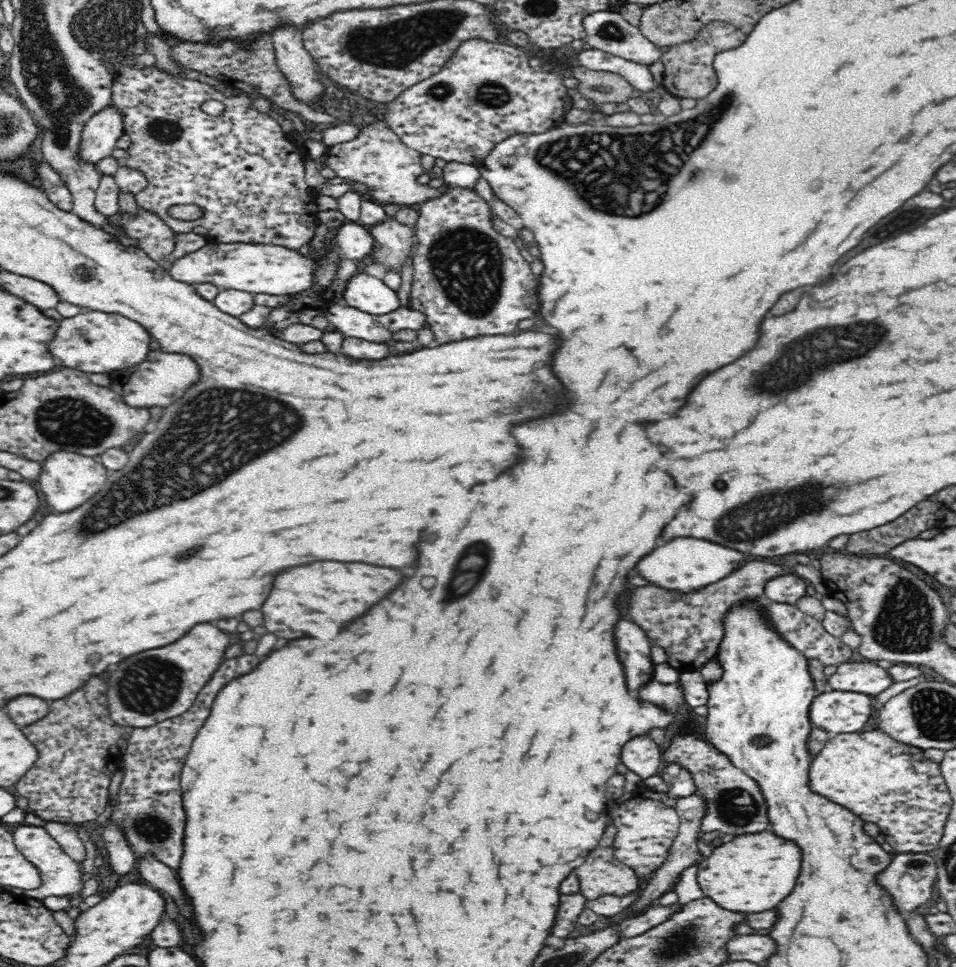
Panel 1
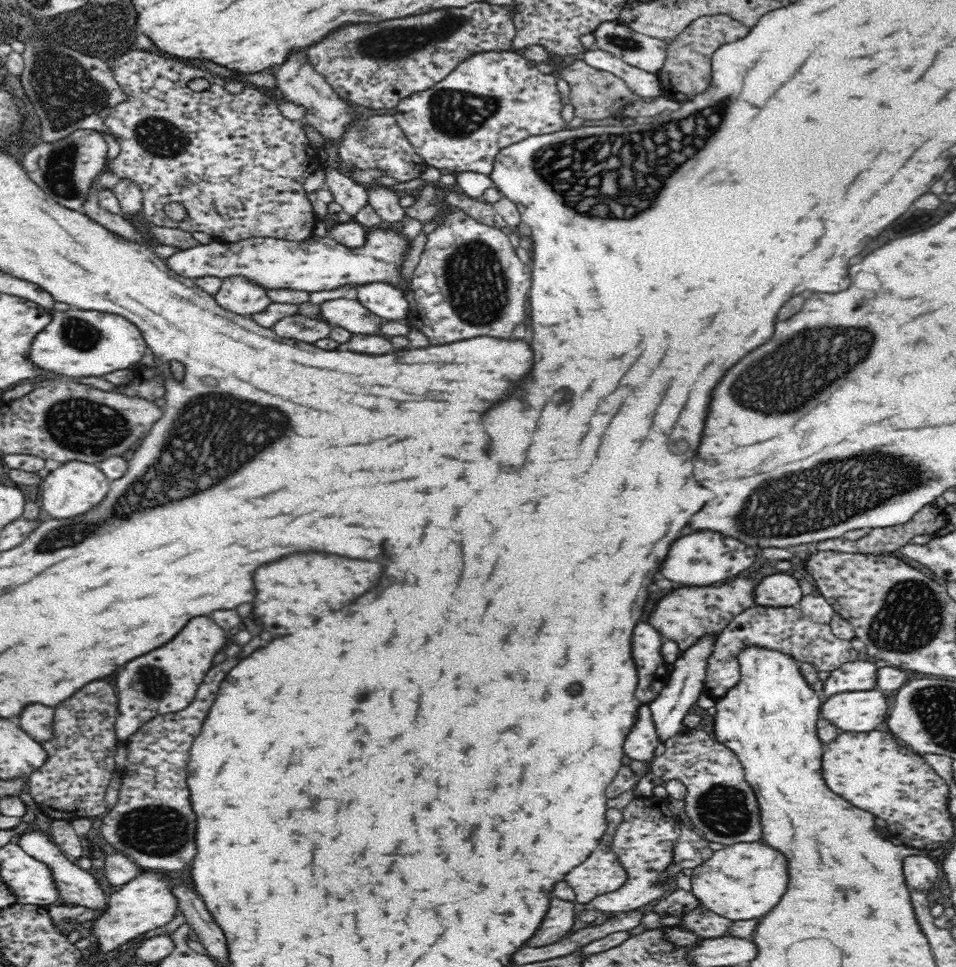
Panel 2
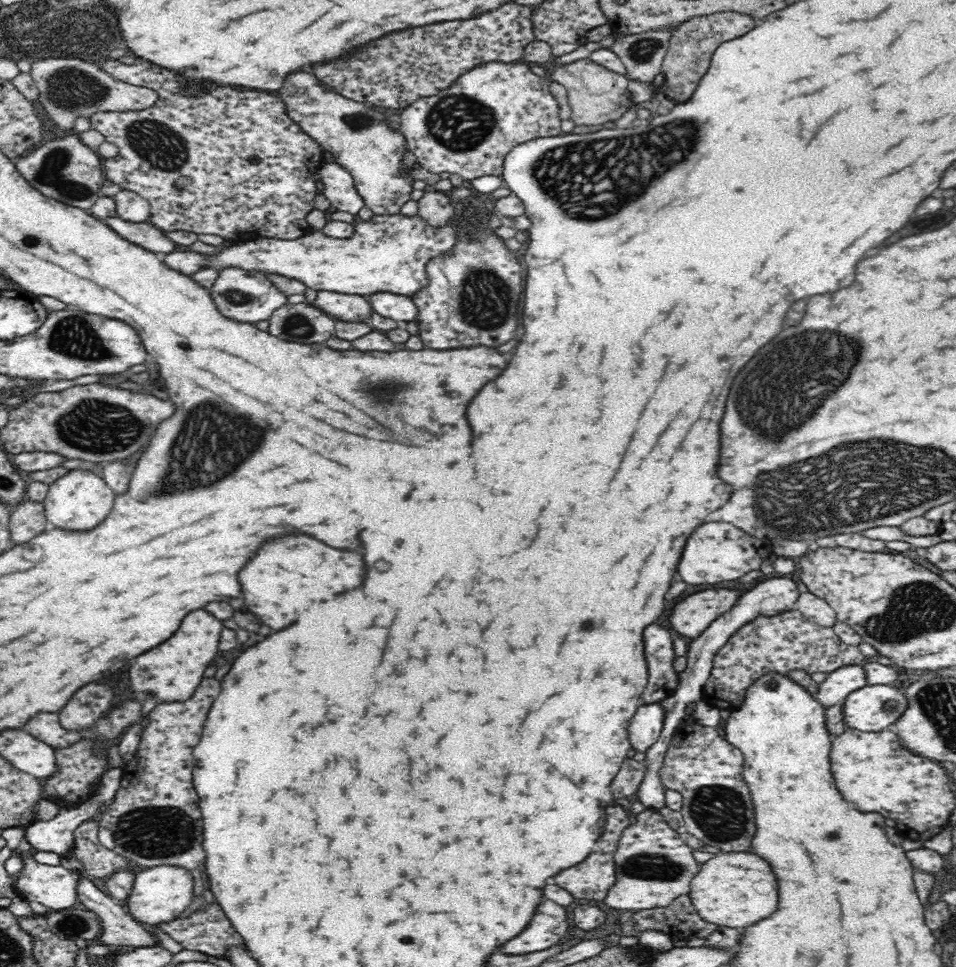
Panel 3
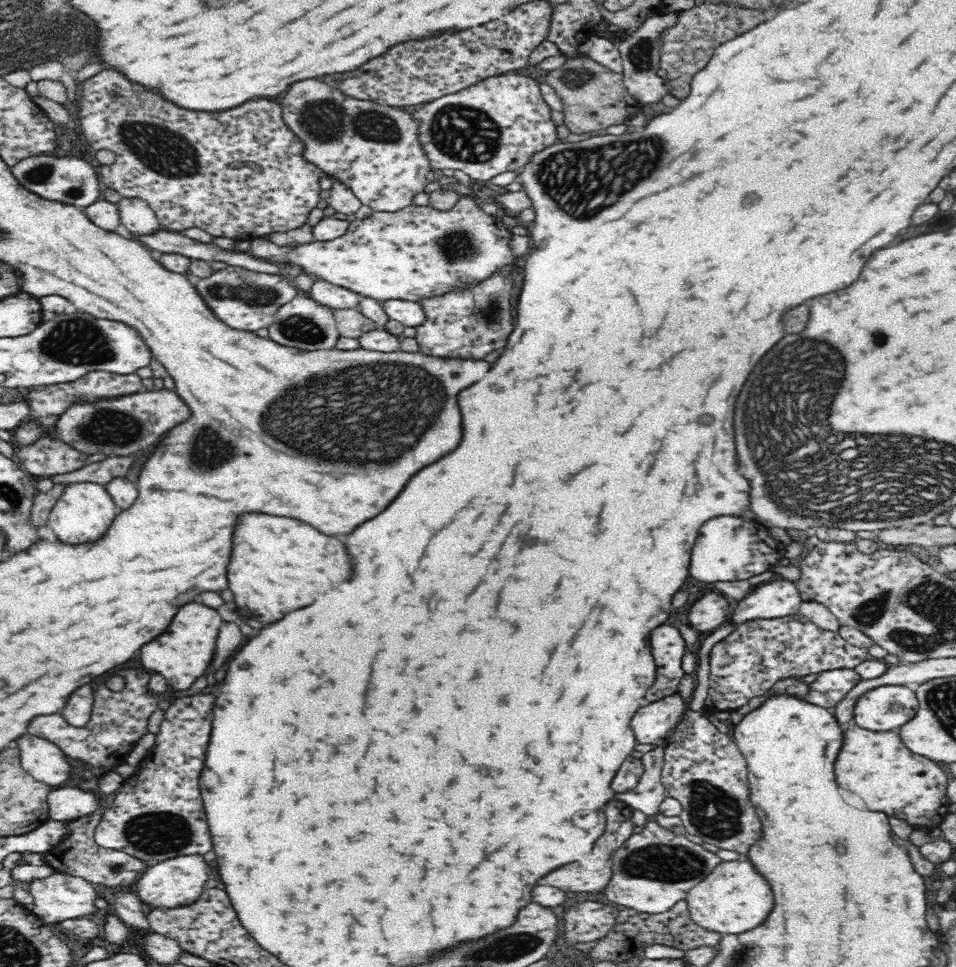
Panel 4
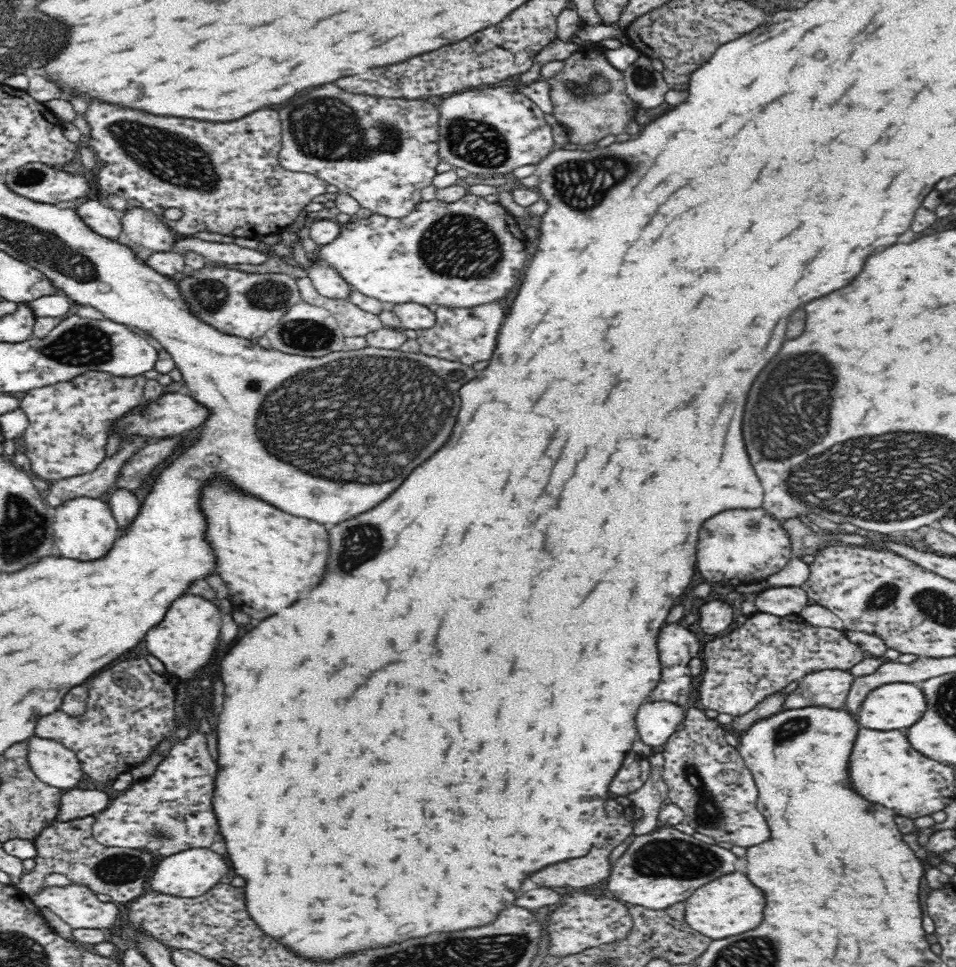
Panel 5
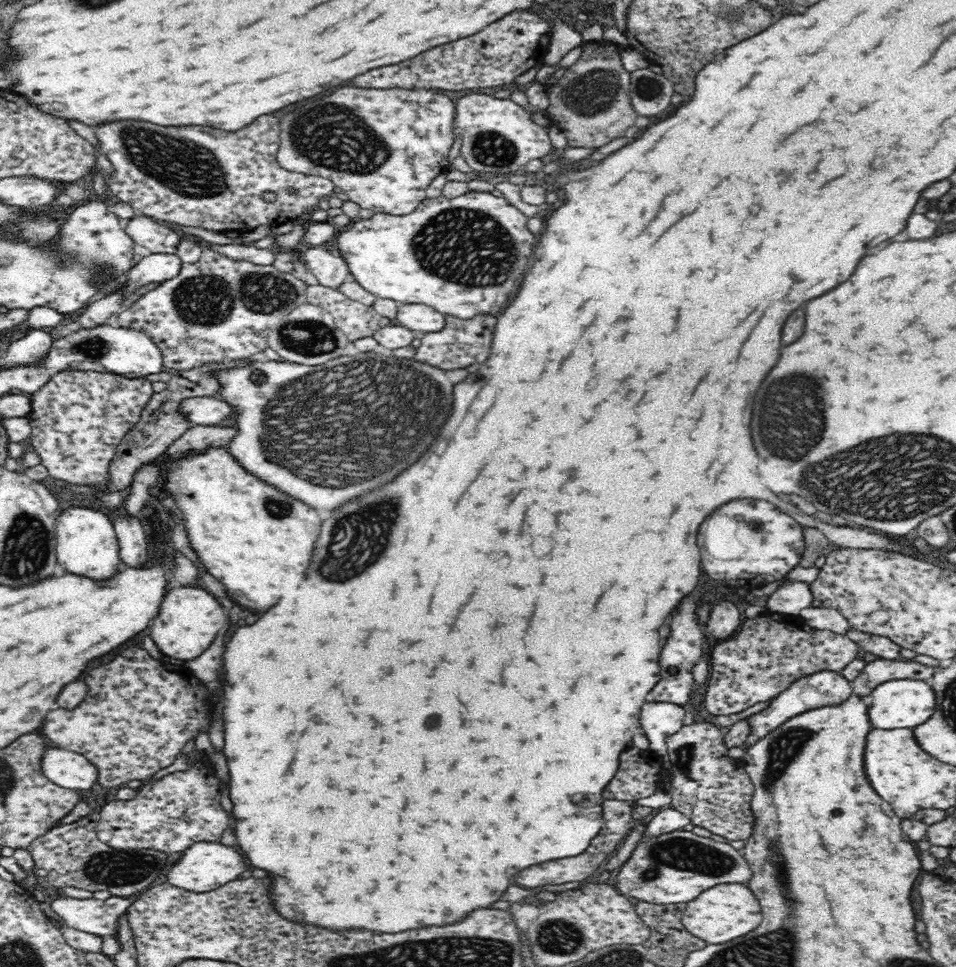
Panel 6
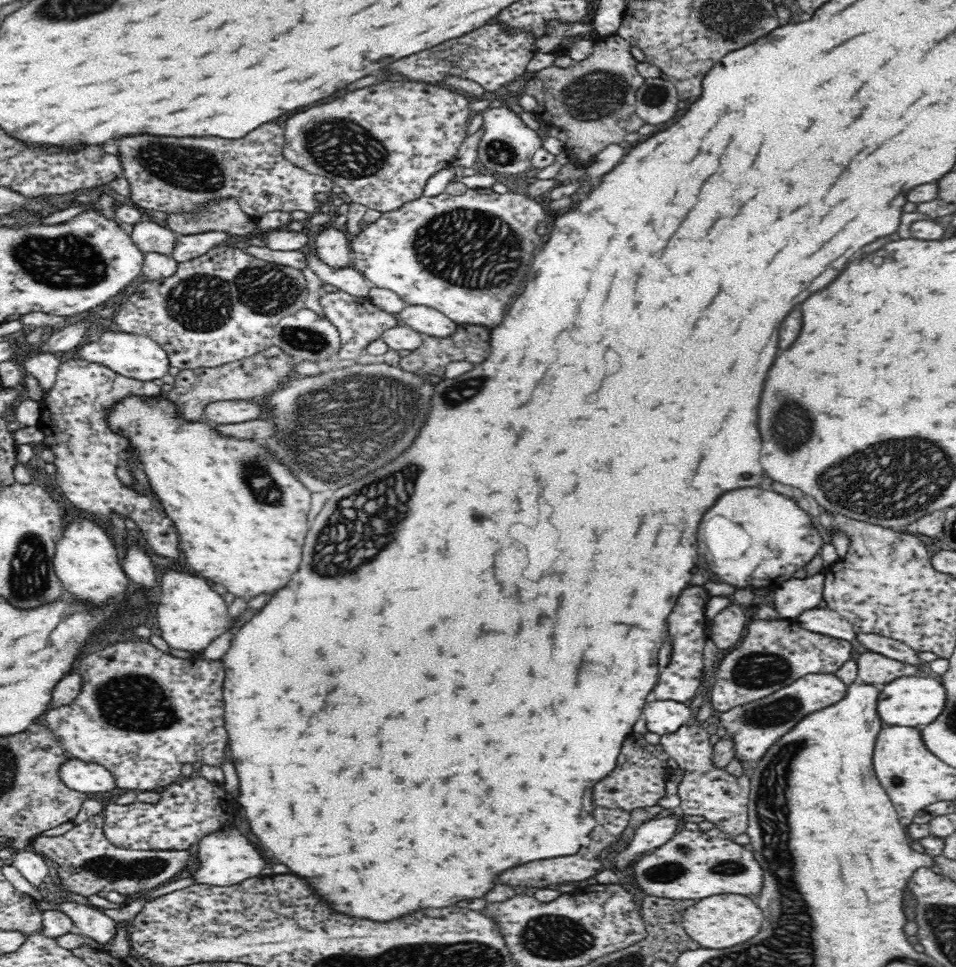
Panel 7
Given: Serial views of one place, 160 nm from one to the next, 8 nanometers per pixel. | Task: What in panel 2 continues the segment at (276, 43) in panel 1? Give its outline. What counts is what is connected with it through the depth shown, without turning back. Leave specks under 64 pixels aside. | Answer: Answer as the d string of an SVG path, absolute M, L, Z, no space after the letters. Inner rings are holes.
M294 54L290 56L284 64L276 68L275 77L277 78L277 93L281 100L300 104L306 109L304 122L312 124L321 136L330 138L338 142L344 136L344 126L348 122L354 122L354 112L348 107L348 102L332 89L326 79L320 74L313 64L308 62L306 54Z

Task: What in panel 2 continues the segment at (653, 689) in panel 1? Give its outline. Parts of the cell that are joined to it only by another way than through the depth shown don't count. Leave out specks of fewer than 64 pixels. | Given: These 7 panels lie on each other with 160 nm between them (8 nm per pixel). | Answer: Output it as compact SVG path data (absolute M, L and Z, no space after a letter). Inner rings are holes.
M716 636L702 637L694 646L685 650L674 662L674 668L668 678L668 684L647 703L652 713L651 717L655 724L659 740L662 742L668 740L670 736L674 736L674 734L681 733L685 730L682 726L682 720L684 720L684 716L688 714L690 706L696 703L698 696L700 696L702 690L704 690L706 680L706 677L704 677L706 673L704 672L706 672L708 656L710 656L712 650L714 650L714 642L716 642L716 639Z

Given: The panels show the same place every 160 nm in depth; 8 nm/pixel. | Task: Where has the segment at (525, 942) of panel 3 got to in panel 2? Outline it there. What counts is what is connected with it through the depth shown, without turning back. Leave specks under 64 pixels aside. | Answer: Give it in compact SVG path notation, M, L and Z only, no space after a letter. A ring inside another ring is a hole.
M558 898L550 900L550 912L538 934L528 942L528 946L544 947L565 938L575 929L574 902L564 902Z

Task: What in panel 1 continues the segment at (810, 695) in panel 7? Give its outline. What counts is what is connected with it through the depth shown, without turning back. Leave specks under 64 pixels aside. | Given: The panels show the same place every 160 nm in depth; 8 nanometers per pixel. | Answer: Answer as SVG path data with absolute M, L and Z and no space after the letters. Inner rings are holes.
M855 661L839 664L828 684L834 690L876 696L894 684L888 670L872 661Z

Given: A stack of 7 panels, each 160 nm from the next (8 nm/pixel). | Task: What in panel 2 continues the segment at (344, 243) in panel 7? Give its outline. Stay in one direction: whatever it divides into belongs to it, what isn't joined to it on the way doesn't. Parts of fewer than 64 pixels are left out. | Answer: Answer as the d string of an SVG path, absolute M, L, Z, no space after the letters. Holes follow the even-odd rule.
M340 298L319 304L320 318L341 326L352 334L379 334L386 319L371 313L358 299Z

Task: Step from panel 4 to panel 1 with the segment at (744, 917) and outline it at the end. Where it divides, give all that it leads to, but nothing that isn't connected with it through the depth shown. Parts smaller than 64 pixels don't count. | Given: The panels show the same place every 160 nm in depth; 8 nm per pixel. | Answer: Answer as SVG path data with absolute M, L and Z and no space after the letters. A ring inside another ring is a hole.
M774 832L742 834L706 853L697 877L705 896L722 908L734 912L762 912L776 908L792 892L798 880L800 862L802 850L798 850L796 842L784 840Z

